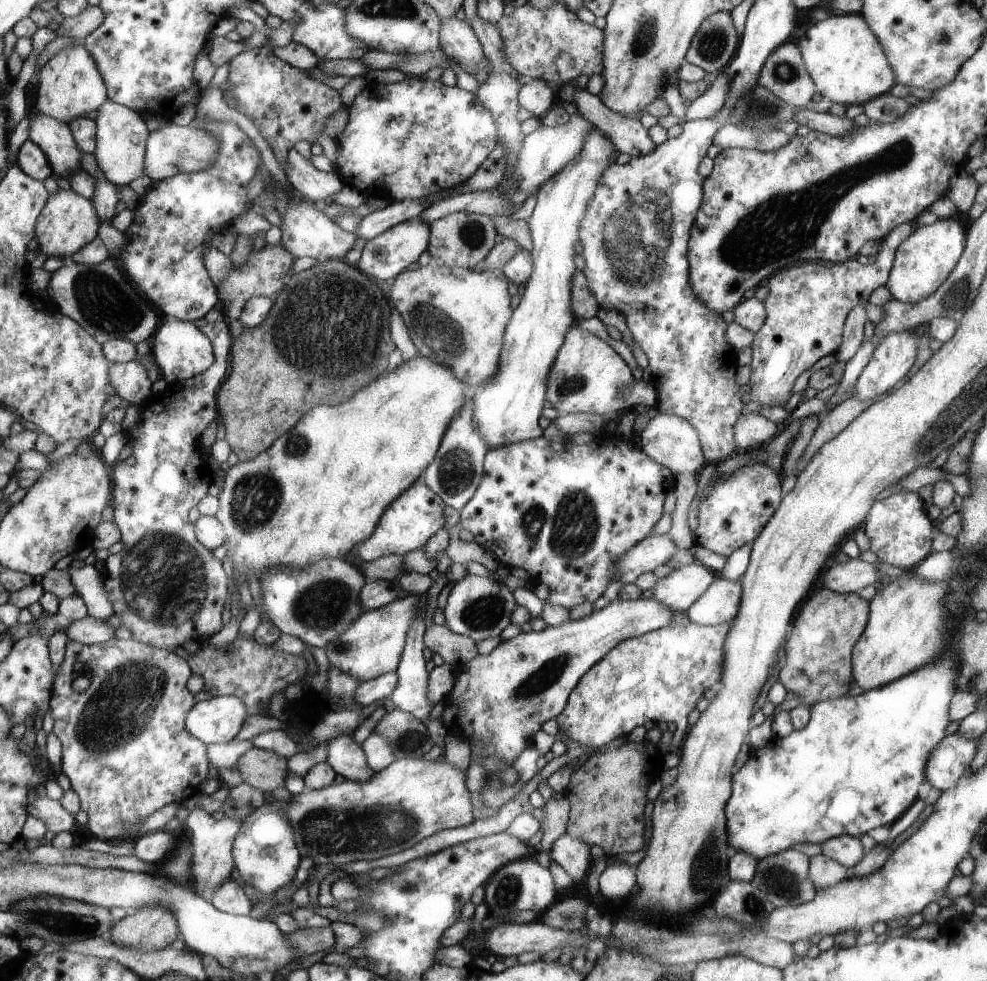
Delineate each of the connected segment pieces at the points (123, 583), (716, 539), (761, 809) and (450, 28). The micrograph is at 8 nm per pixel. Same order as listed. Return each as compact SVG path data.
M203 317L193 322L213 344L213 354L216 356L214 365L206 373L194 376L189 381L169 384L165 391L137 406L139 423L132 432L127 432L127 444L132 444L131 454L136 463L132 466L119 463L113 473L115 522L122 528L126 548L107 560L107 570L103 574L107 596L114 604L115 613L124 619L126 630L133 633L134 641L170 653L182 647L186 640L201 643L205 641L205 636L212 637L223 628L222 610L228 598L228 576L222 568L222 561L198 541L197 528L190 521L189 512L209 494L214 482L204 447L198 438L204 428L216 420L216 392L228 374L230 348L233 347L226 321L225 318L220 322L208 322Z
M755 463L738 468L730 478L714 484L710 494L700 503L695 544L726 558L743 544L752 543L780 506L783 499L781 482L781 472L765 463Z
M955 653L946 654L946 658L942 658L942 662L934 662L934 666L932 664L924 665L905 677L900 677L898 680L889 682L888 685L878 687L877 689L865 691L864 694L859 696L844 696L820 701L810 707L811 719L803 729L793 729L787 737L772 738L764 747L752 749L744 766L734 774L734 794L726 806L726 815L729 820L730 846L736 851L747 852L754 858L762 860L764 857L790 849L794 845L801 845L802 843L820 845L822 842L840 835L860 837L877 826L892 825L916 802L918 786L926 778L926 765L928 764L929 756L936 748L938 742L946 736L946 728L952 721L949 708L953 700L953 694L958 690L957 676L959 670L957 655Z
M456 16L441 21L441 48L452 58L460 62L461 69L471 74L482 83L488 78L490 69L483 52L480 40L474 34L474 30L466 20L460 20Z

